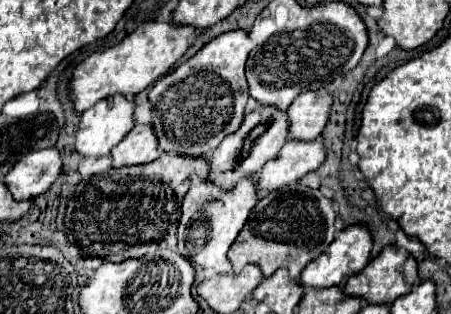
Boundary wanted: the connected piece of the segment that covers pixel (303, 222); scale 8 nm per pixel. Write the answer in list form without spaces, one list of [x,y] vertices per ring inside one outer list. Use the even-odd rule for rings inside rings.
[[[292,184],[266,194],[256,202],[256,208],[252,208],[248,224],[240,230],[238,238],[234,240],[228,252],[228,260],[232,262],[234,274],[240,272],[246,264],[256,264],[260,266],[264,278],[272,276],[278,268],[288,268],[290,278],[298,280],[302,268],[306,268],[308,262],[324,254],[336,238],[334,220],[336,212],[332,208],[332,200],[326,198],[320,190],[312,190],[302,184]],[[290,244],[294,246],[294,254],[288,250]]]

